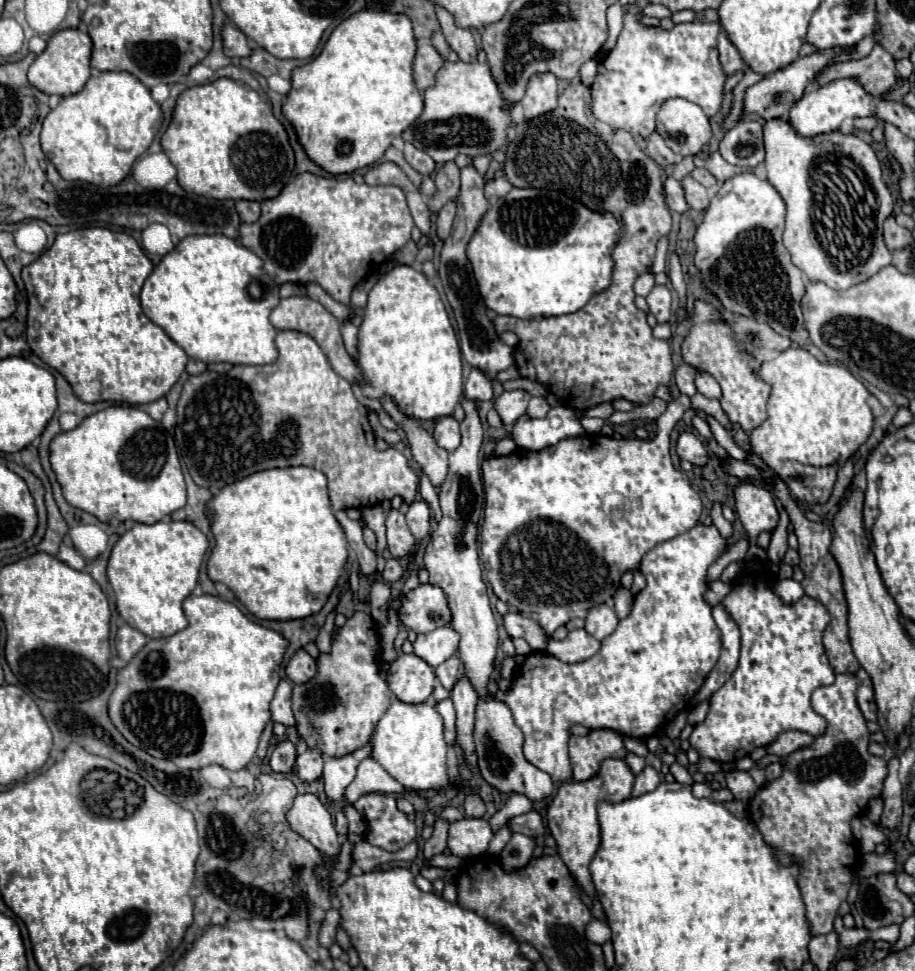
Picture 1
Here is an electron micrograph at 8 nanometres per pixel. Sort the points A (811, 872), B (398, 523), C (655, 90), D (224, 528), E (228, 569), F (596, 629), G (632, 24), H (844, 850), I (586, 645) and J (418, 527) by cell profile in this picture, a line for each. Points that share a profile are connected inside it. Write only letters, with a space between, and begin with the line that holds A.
A H
B
C G
D E
F
I
J

